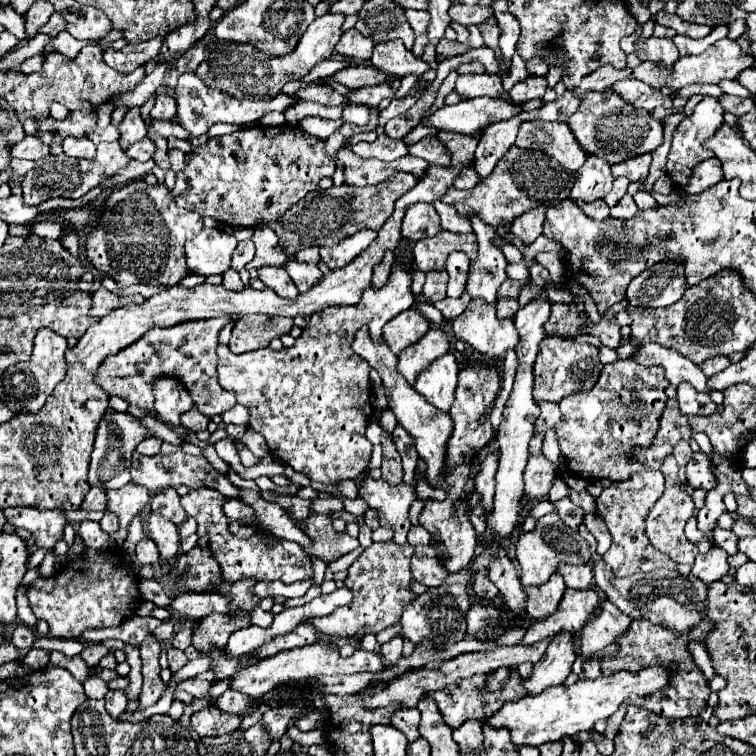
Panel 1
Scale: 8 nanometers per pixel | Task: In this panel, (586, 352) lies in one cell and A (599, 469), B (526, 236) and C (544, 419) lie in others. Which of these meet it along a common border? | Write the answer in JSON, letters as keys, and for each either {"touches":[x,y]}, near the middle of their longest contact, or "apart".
{"A":{"touches":[585,391]},"B":"apart","C":{"touches":[548,400]}}

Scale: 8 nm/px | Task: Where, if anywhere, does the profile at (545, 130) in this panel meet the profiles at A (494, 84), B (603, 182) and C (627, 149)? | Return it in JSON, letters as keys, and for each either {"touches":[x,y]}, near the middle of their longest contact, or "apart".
{"A":"apart","B":{"touches":[583,163]},"C":{"touches":[576,138]}}

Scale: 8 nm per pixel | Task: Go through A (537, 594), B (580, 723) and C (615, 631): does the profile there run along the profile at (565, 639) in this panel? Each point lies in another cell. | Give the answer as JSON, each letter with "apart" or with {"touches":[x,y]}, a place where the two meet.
{"A":"apart","B":{"touches":[545,689]},"C":{"touches":[576,647]}}

